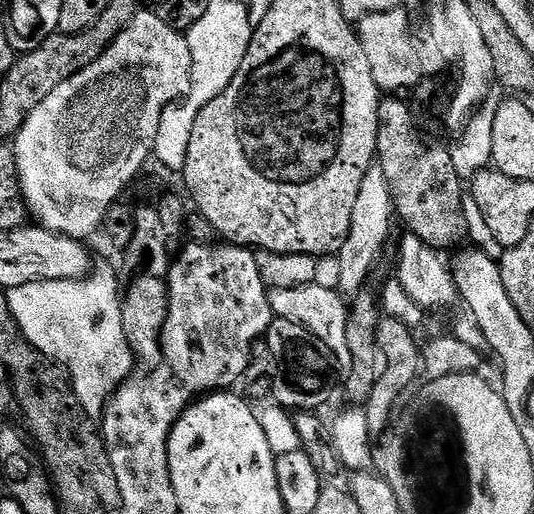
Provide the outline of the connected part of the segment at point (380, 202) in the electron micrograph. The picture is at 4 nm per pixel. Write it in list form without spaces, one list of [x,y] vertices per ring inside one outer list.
[[[373,165],[367,171],[365,179],[361,183],[359,196],[353,204],[353,217],[349,225],[349,237],[341,245],[338,257],[341,261],[341,281],[338,290],[344,296],[354,297],[364,290],[363,282],[371,275],[379,254],[383,251],[383,245],[391,233],[391,219],[393,220],[393,204],[389,185],[385,181],[384,171],[377,165]]]

